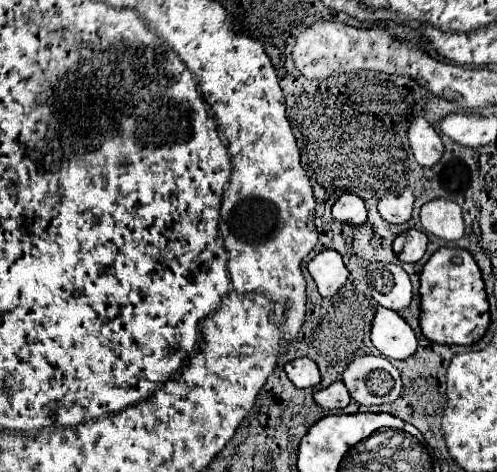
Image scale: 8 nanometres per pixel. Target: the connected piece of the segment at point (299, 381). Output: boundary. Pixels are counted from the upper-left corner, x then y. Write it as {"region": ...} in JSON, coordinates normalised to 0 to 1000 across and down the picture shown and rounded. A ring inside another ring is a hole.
{"region":[[[610,756],[610,761],[594,761],[594,765],[581,765],[573,773],[573,790],[577,799],[586,803],[586,811],[598,820],[598,824],[618,824],[618,820],[634,820],[646,811],[646,794],[642,794],[642,782],[638,773]]]}

